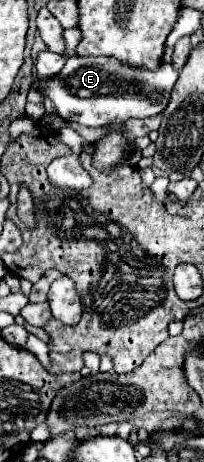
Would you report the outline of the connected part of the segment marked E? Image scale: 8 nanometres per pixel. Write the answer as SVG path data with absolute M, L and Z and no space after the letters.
M70 56L60 76L44 82L44 94L56 106L56 114L82 126L110 126L128 118L150 118L160 114L168 100L178 72L170 64L158 70L138 70L108 56Z

